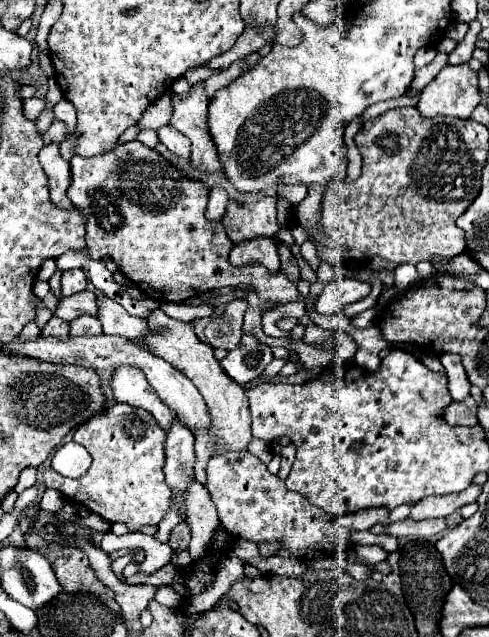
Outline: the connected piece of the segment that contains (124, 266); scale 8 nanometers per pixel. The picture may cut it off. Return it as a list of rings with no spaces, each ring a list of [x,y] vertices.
[[[138,140],[126,142],[110,150],[108,154],[100,156],[74,156],[70,160],[72,168],[72,184],[68,188],[68,198],[72,204],[82,208],[88,216],[86,222],[86,244],[90,256],[110,258],[122,274],[126,274],[146,296],[154,298],[156,302],[184,302],[192,296],[220,290],[226,286],[252,286],[260,300],[270,304],[286,304],[300,300],[300,292],[296,284],[288,280],[288,276],[278,270],[270,272],[260,262],[250,262],[246,266],[232,266],[228,260],[230,252],[230,238],[224,234],[224,226],[220,222],[210,222],[206,218],[206,204],[208,204],[208,188],[202,180],[192,180],[170,164],[160,152],[154,148],[144,146]]]

